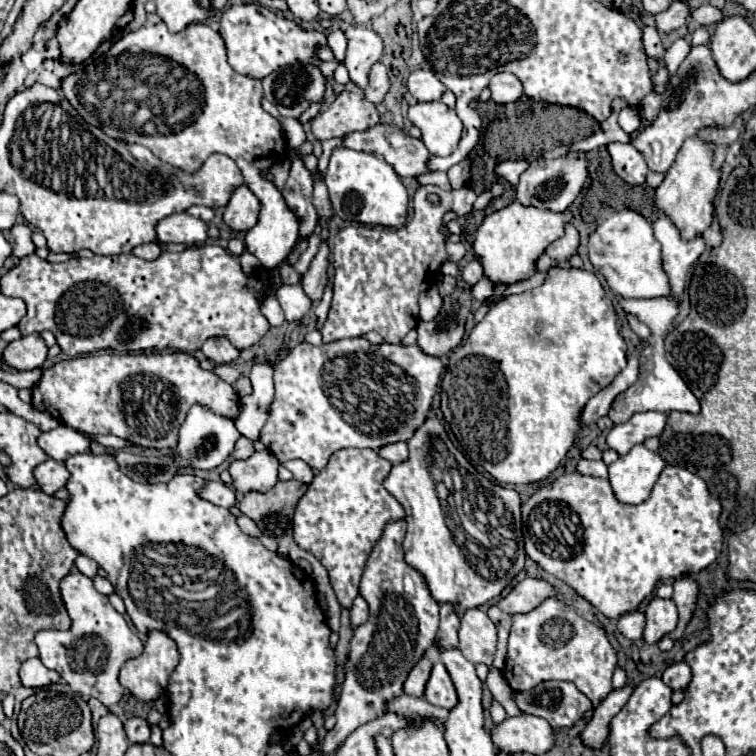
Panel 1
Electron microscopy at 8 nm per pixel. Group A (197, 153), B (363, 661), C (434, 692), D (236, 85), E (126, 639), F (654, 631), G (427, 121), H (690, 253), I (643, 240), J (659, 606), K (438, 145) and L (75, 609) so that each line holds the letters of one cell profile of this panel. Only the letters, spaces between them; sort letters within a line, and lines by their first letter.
A D
B
C
E L
F J
G K
H
I

